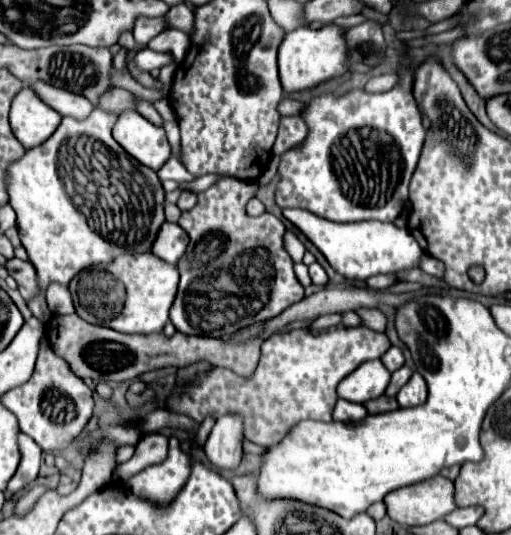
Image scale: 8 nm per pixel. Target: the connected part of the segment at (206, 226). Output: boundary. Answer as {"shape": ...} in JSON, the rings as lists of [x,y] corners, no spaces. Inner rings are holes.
{"shape":[[[219,178],[211,188],[199,194],[199,200],[191,210],[181,212],[181,220],[177,224],[189,234],[189,244],[185,256],[177,262],[181,280],[175,302],[169,312],[169,318],[179,332],[191,336],[211,336],[227,340],[233,332],[251,326],[255,322],[265,322],[281,314],[285,308],[289,308],[291,304],[295,304],[305,296],[303,286],[295,278],[293,260],[283,248],[283,232],[285,232],[283,222],[269,212],[261,214],[259,218],[251,218],[245,212],[245,204],[249,202],[251,196],[257,194],[257,190],[259,184],[241,182],[235,178]],[[235,284],[241,286],[241,292],[247,298],[235,298]]]}

